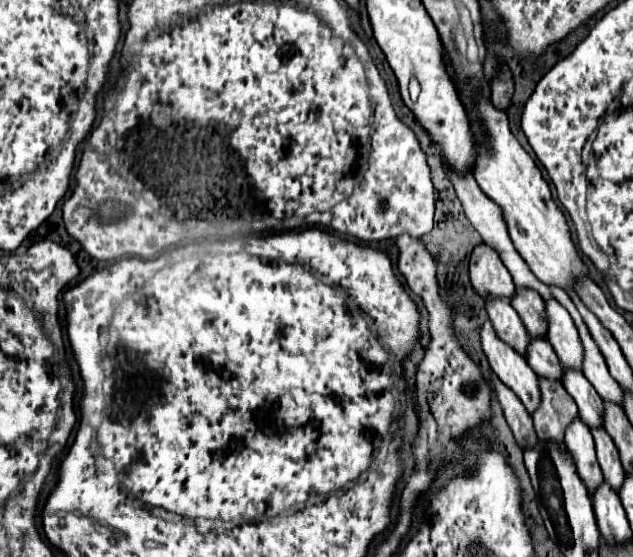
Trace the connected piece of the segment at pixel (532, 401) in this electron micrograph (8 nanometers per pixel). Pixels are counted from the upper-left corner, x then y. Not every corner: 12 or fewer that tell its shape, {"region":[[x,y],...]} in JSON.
{"region":[[486,320],[482,348],[494,374],[532,414],[538,376]]}

